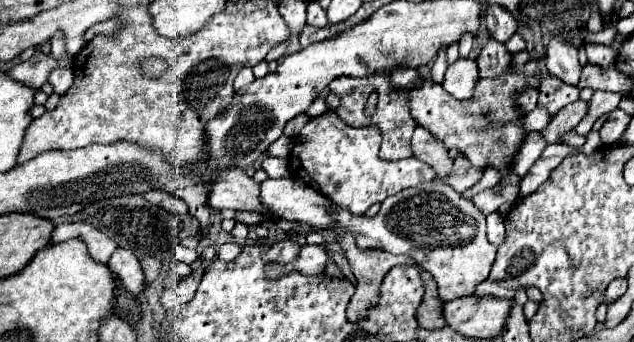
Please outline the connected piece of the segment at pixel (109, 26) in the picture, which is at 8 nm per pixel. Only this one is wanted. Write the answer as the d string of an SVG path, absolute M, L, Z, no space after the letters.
M105 20L105 22L99 22L99 24L91 26L91 28L85 32L85 42L89 42L89 40L91 40L93 36L97 36L97 34L113 34L117 26L119 26L119 24L117 24L115 20Z

